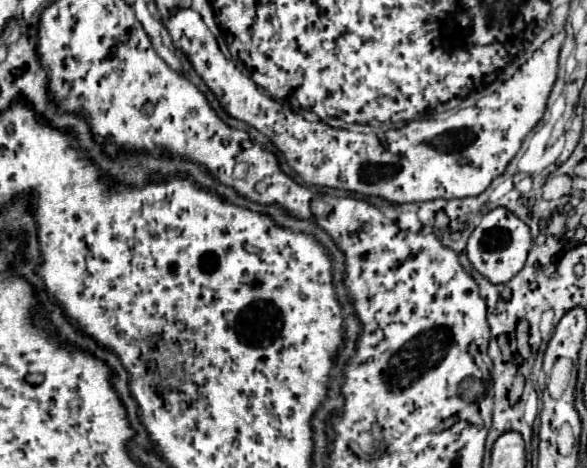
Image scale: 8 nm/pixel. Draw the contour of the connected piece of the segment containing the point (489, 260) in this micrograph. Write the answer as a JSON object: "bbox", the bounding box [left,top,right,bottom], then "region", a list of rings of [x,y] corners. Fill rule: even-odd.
{"bbox":[467,207,533,285],"region":[[[497,207],[487,215],[483,215],[481,223],[473,229],[467,241],[467,257],[475,271],[479,271],[485,279],[497,285],[497,283],[507,283],[513,275],[521,271],[531,245],[533,245],[533,239],[531,239],[529,227],[505,207]]]}

